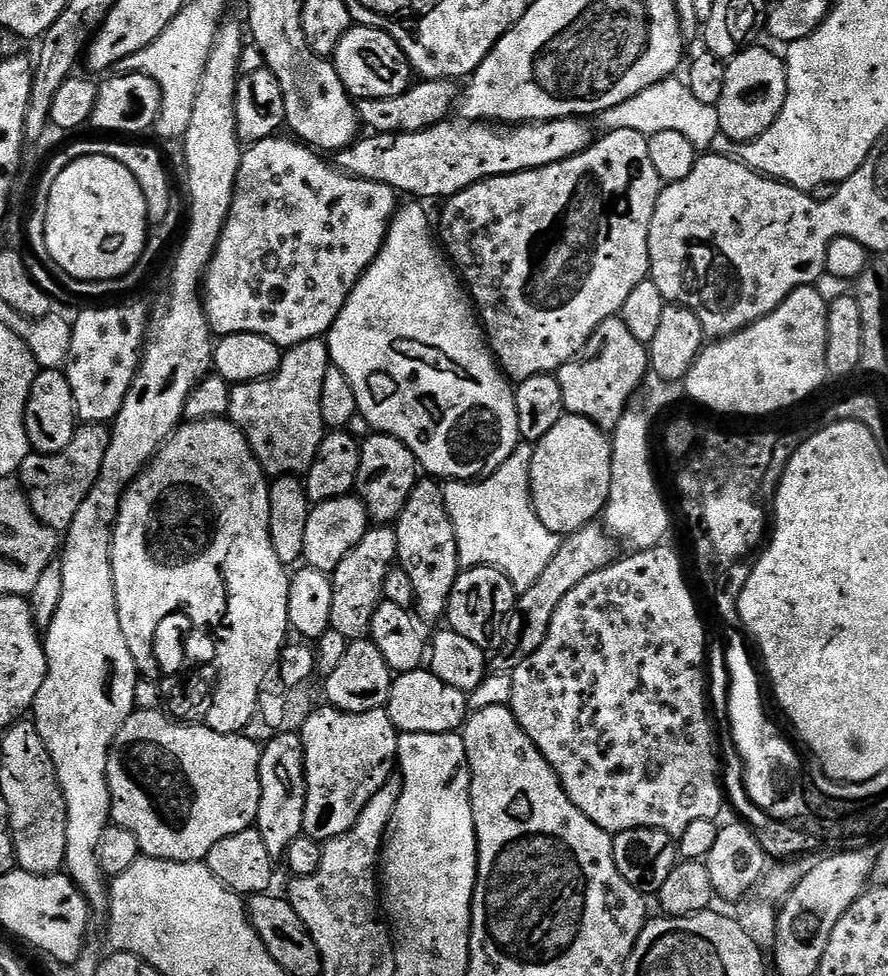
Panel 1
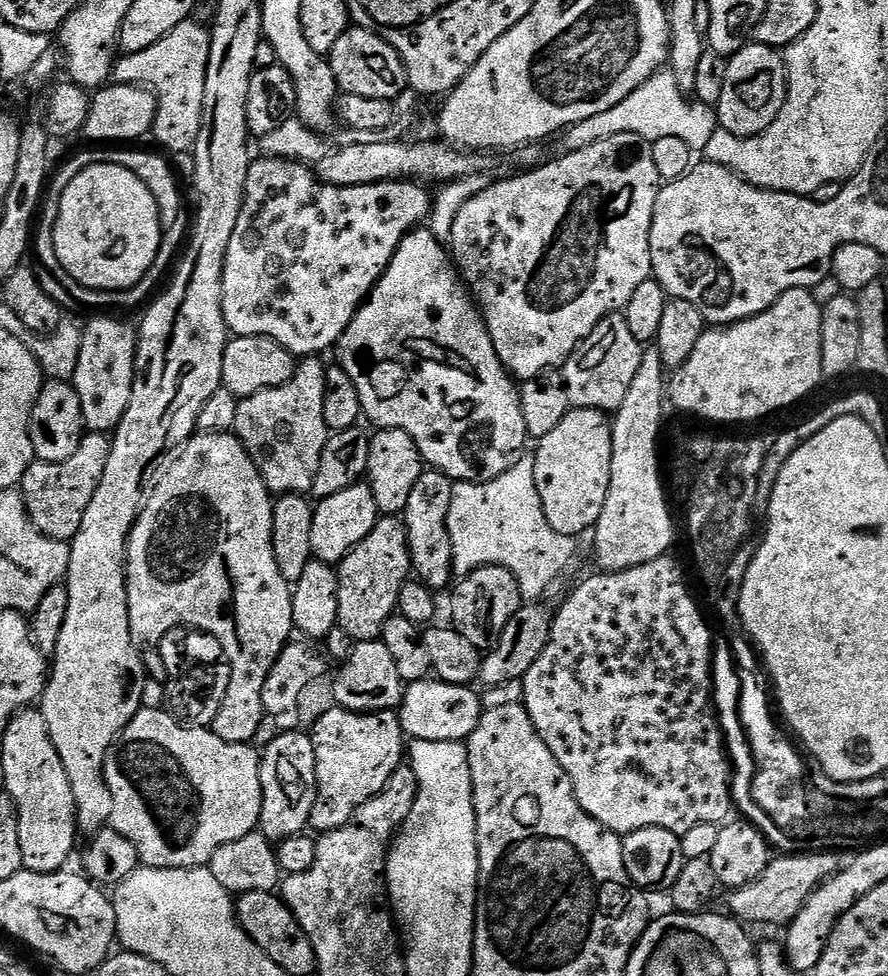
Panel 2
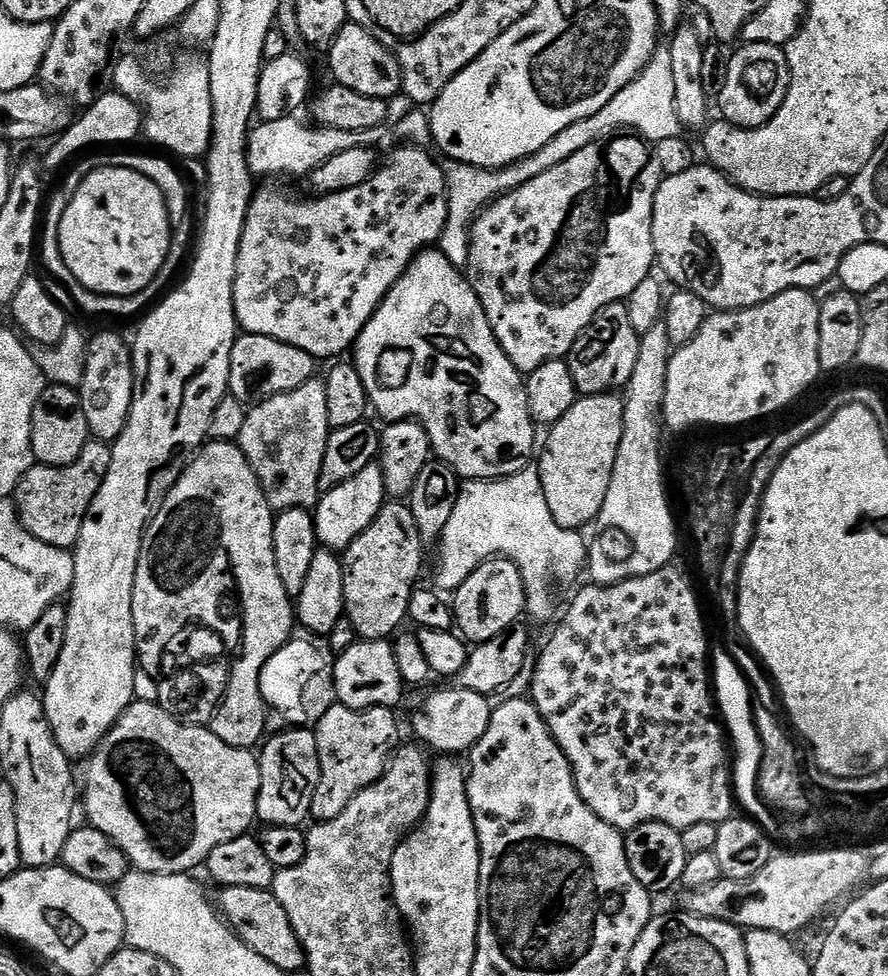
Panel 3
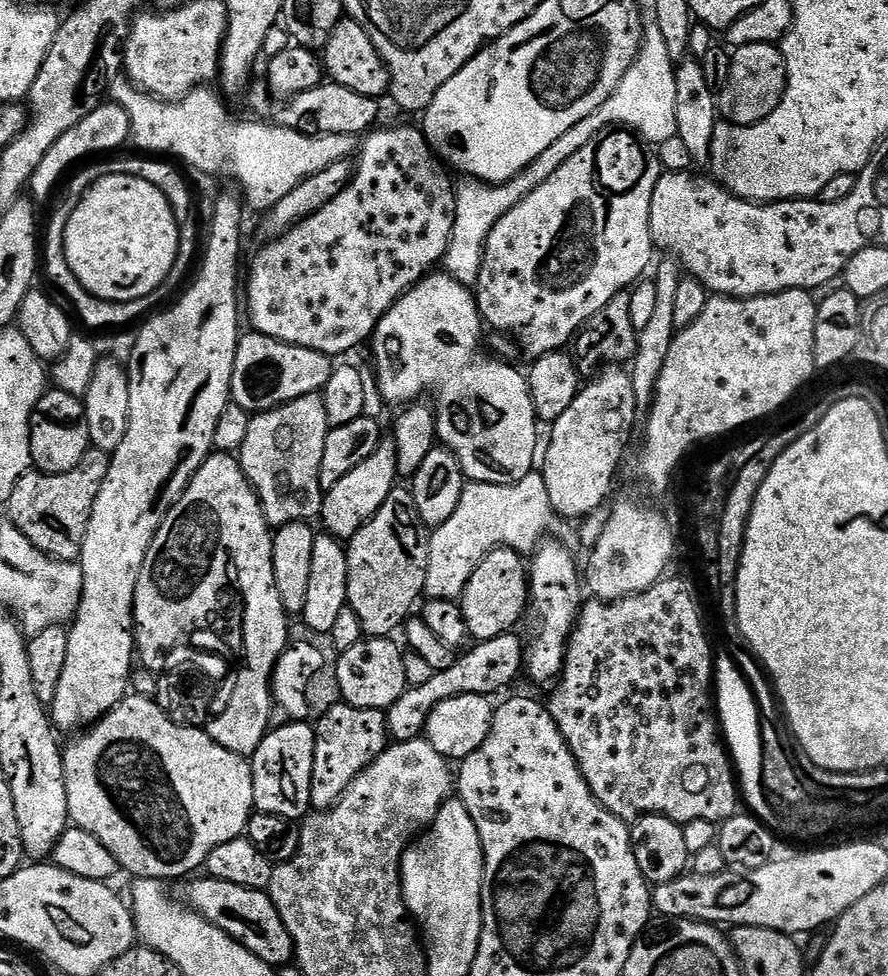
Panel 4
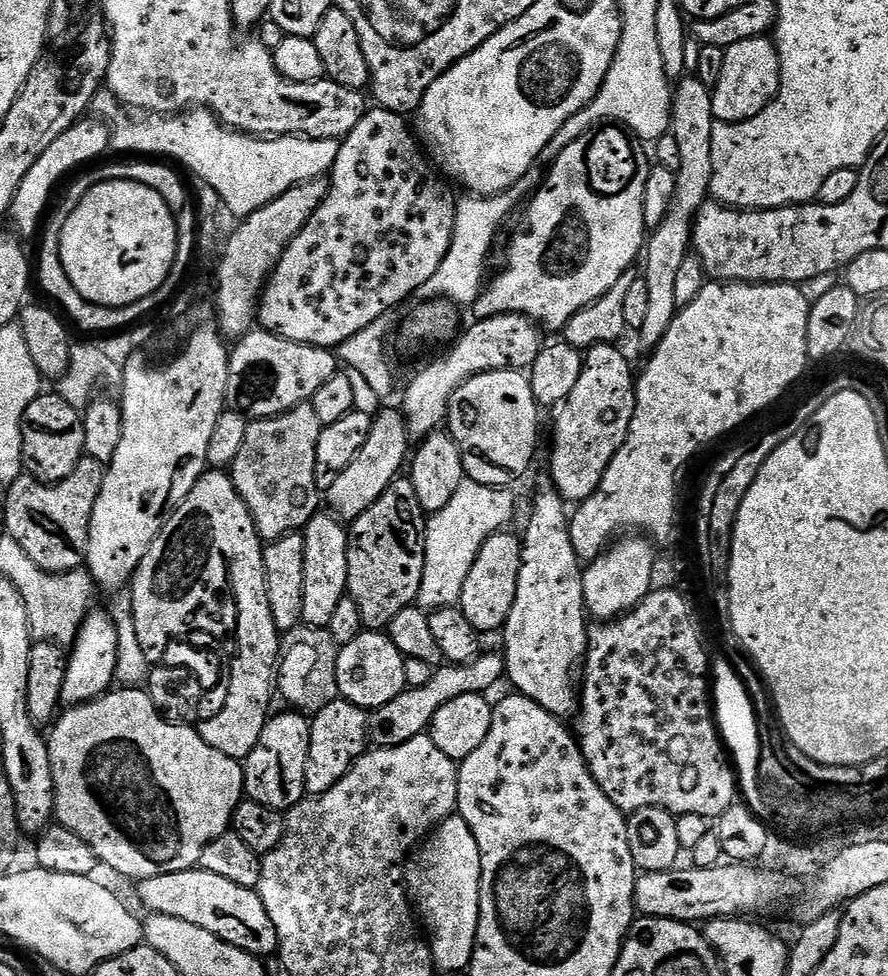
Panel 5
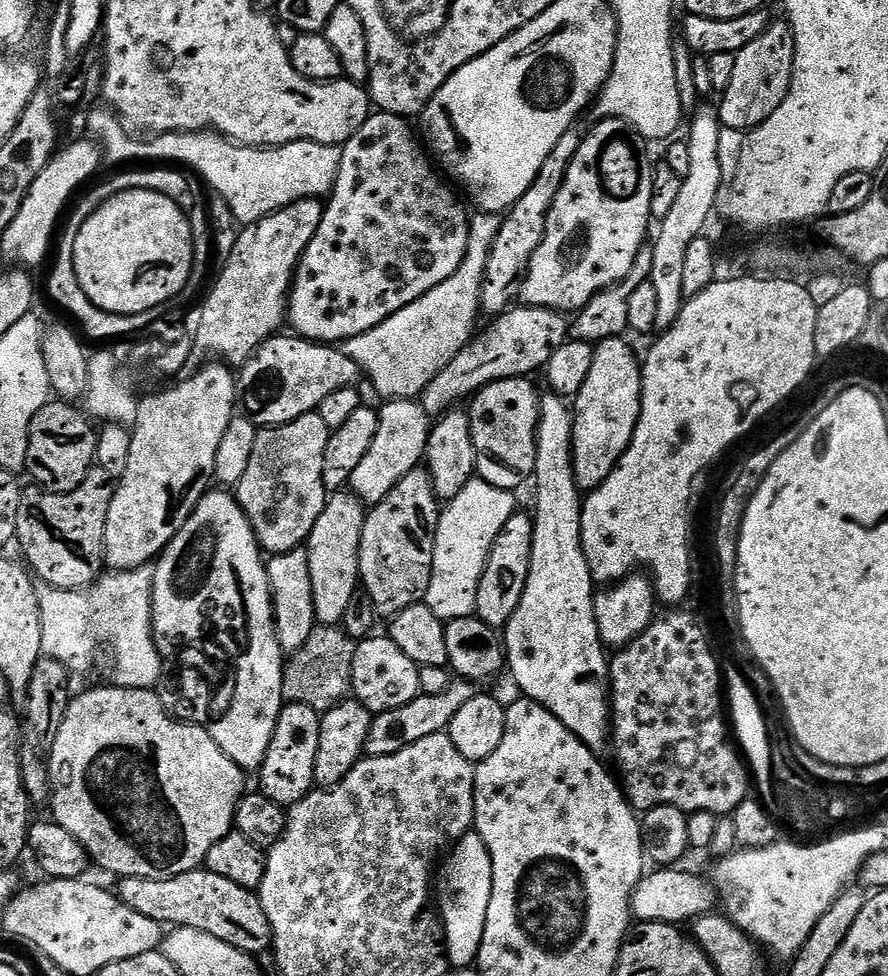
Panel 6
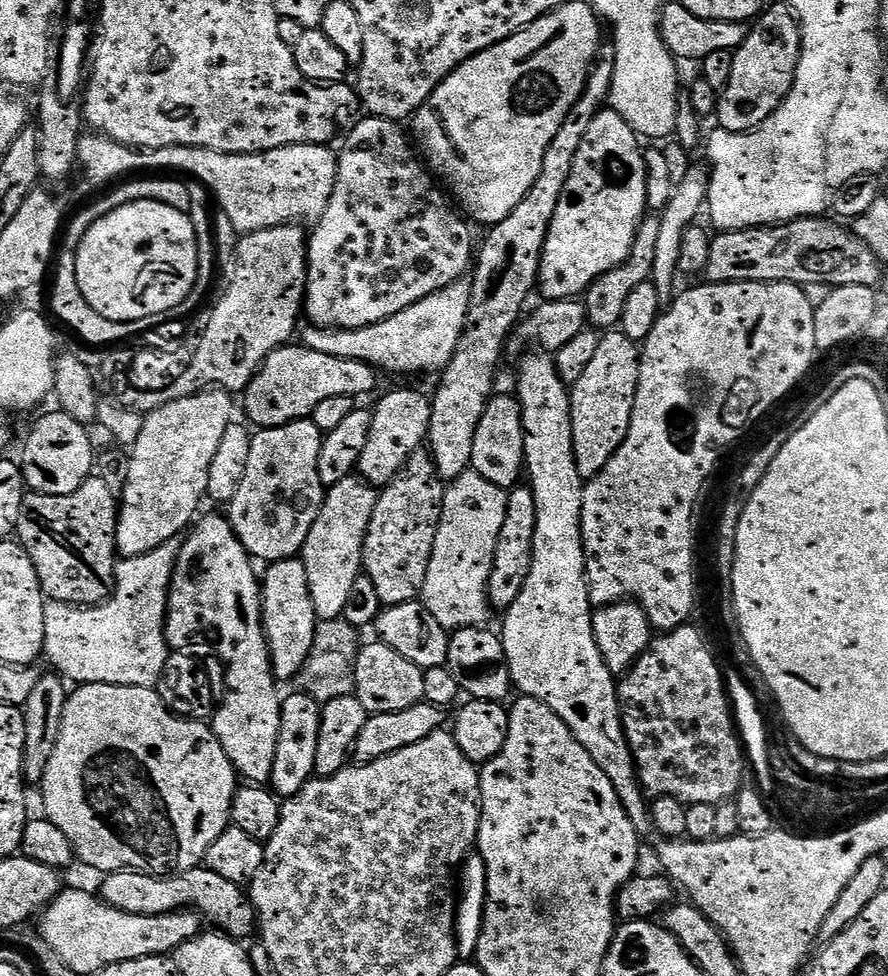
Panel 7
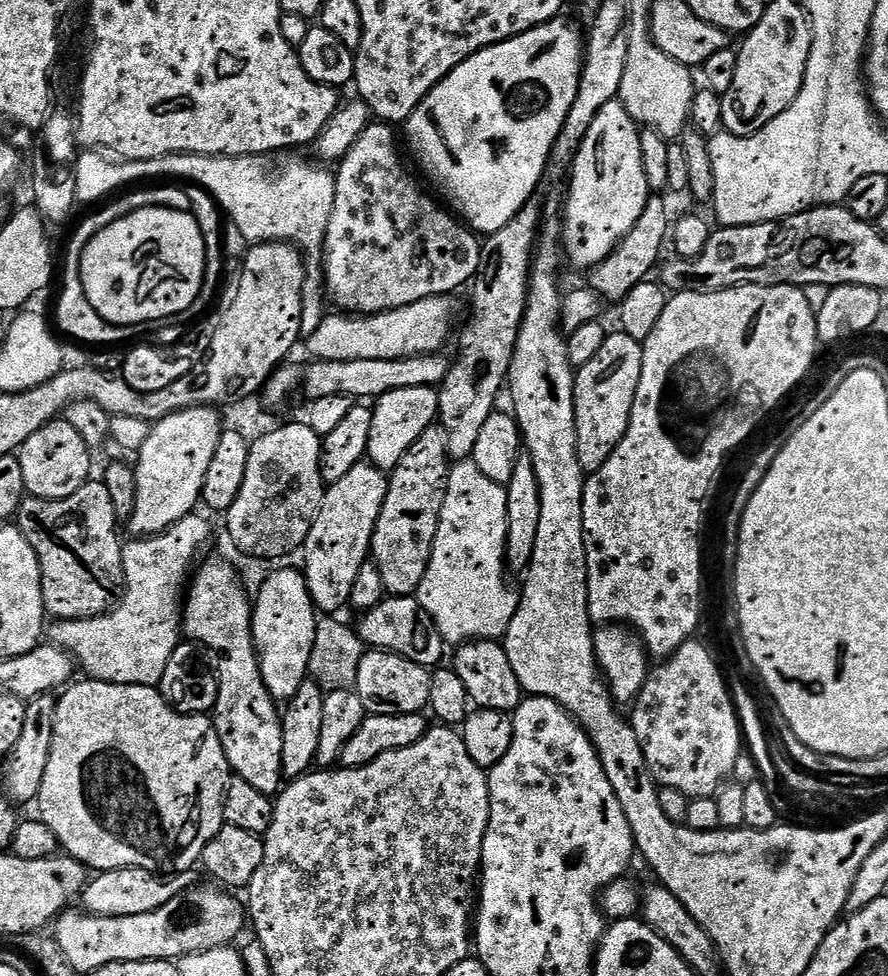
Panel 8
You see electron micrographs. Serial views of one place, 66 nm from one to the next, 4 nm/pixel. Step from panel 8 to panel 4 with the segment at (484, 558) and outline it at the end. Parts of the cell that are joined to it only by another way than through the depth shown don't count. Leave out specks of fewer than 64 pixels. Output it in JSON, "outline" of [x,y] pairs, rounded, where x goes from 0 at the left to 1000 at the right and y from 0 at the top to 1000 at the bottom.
{"outline":[[[601,482],[578,496],[524,495],[511,527],[482,550],[477,611],[483,615],[517,616],[529,588],[534,588],[547,568],[561,560],[577,561],[587,568],[602,567],[615,549],[617,537],[613,533],[623,529],[619,506],[615,506],[615,494],[607,483]]]}

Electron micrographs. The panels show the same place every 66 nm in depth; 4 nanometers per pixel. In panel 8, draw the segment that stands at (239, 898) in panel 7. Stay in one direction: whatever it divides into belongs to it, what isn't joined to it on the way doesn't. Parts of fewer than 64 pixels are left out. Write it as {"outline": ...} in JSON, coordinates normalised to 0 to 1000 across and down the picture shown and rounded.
{"outline":[[[139,889],[124,891],[105,897],[96,906],[92,915],[93,933],[102,934],[105,939],[150,939],[178,932],[178,928],[187,928],[191,920],[205,916],[211,910],[222,905],[220,892],[213,891],[194,895],[186,900],[184,897],[160,891],[159,889]]]}

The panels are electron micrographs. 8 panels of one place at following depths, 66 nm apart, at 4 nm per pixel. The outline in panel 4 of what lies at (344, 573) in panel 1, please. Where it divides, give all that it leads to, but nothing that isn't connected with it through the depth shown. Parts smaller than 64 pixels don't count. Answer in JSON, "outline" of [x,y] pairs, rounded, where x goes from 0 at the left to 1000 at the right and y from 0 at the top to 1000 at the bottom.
{"outline":[[[447,498],[430,514],[430,518],[414,534],[391,554],[390,565],[390,609],[391,622],[403,629],[403,637],[408,639],[411,653],[437,654],[441,647],[449,644],[465,630],[464,622],[470,622],[468,614],[477,611],[480,596],[480,580],[482,579],[482,550],[476,537],[473,536],[471,518],[466,518],[466,510],[458,499]]]}

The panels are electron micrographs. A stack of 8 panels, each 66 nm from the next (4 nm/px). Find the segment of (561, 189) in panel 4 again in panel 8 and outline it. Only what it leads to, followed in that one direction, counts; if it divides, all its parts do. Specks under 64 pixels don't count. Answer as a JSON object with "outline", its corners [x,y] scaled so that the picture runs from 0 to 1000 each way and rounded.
{"outline":[[[697,101],[682,105],[682,109],[673,113],[673,121],[664,125],[664,133],[660,133],[660,141],[642,173],[644,185],[640,189],[640,206],[635,213],[633,209],[633,258],[639,269],[641,266],[649,275],[666,277],[677,270],[694,255],[700,243],[714,236],[714,227],[718,227],[718,223],[723,223],[723,215],[727,215],[732,194],[727,174],[723,174],[721,137],[716,123]]]}

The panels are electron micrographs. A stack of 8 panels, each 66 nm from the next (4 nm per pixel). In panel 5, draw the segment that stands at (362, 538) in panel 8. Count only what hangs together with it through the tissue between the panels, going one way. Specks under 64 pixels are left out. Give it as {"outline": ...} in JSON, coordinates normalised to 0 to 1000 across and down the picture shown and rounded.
{"outline":[[[361,523],[340,542],[345,555],[345,596],[340,605],[341,638],[351,645],[368,644],[381,617],[392,605],[390,572],[392,571],[392,541],[373,524]]]}

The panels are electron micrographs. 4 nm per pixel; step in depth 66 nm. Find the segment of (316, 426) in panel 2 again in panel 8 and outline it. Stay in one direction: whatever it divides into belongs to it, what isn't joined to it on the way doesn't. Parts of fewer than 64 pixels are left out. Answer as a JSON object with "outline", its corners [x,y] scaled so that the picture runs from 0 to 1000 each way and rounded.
{"outline":[[[338,432],[316,433],[282,455],[273,502],[268,502],[268,510],[264,510],[255,526],[257,549],[273,569],[311,574],[341,563],[367,503],[360,485],[361,454],[361,447],[354,445],[346,432]]]}

